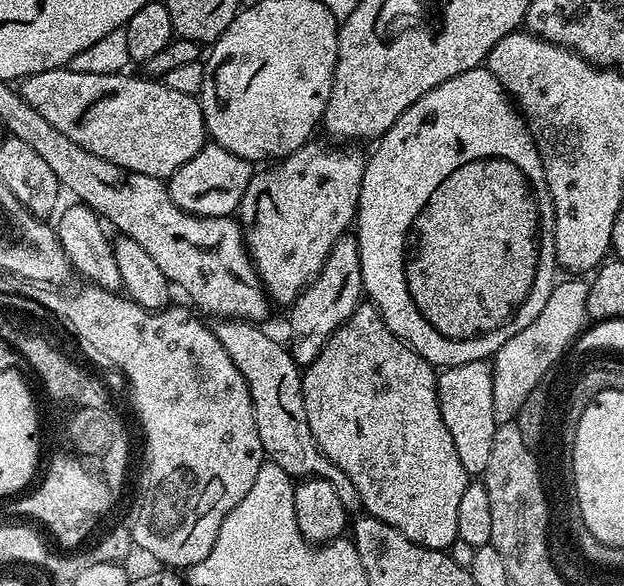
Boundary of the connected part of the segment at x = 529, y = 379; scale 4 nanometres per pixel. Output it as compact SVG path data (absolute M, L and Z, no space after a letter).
M579 277L565 280L554 284L546 306L535 321L513 335L493 356L492 421L496 426L505 425L510 420L512 409L525 403L535 385L548 370L559 363L558 360L568 345L570 348L574 337L586 328L589 319L586 303L590 284Z

